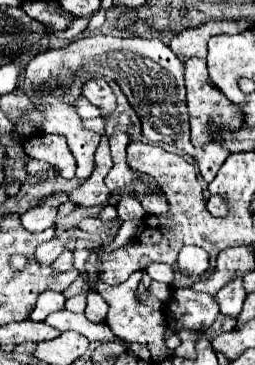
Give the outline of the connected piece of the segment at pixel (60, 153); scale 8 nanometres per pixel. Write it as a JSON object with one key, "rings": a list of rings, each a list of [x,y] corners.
{"rings":[[[52,134],[52,136],[34,136],[28,138],[24,144],[26,154],[38,160],[52,160],[52,166],[60,170],[60,176],[65,179],[75,177],[76,162],[66,146],[66,138]]]}

